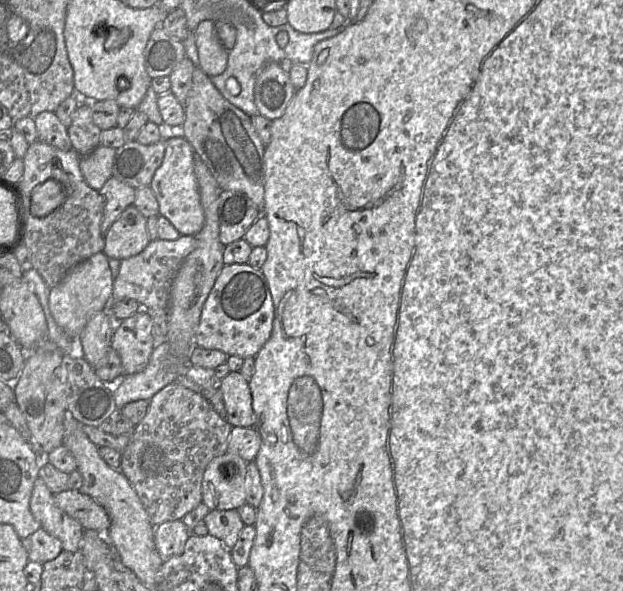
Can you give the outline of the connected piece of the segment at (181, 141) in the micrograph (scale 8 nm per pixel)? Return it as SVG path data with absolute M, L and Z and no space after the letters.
M167 138L164 157L150 183L159 206L159 214L167 218L181 235L195 236L205 221L199 187L194 172L195 151L186 138Z

